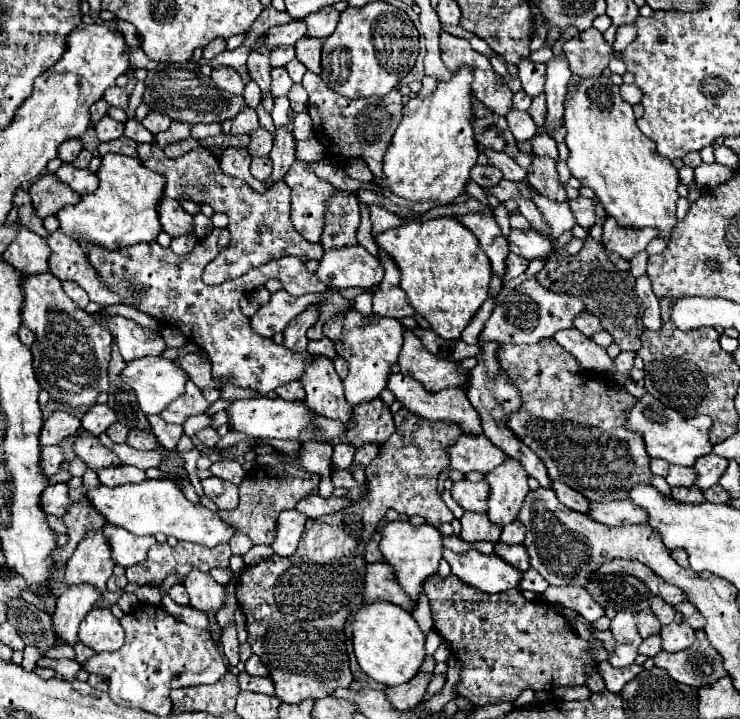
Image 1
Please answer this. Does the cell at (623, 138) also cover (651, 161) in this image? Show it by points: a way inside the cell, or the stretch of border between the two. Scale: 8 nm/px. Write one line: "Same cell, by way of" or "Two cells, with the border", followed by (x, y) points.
Same cell, by way of (636, 152)

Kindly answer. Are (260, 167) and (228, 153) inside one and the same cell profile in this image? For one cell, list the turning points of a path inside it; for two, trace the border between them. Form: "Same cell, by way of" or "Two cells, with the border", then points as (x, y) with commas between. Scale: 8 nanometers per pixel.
Two cells, with the border (252, 157), (250, 163), (251, 174), (253, 174), (253, 176), (257, 178), (257, 180), (265, 181)

